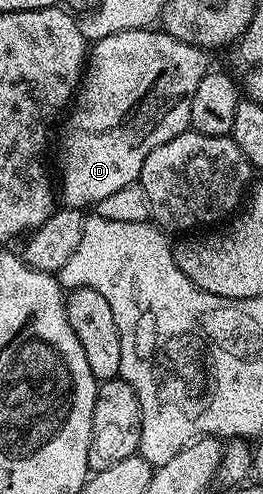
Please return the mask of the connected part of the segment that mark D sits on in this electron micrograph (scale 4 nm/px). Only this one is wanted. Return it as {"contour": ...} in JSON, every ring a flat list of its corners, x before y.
{"contour":[[161,29,117,31,116,33,112,33,112,37,104,37,103,39,97,40,89,48,88,58,82,72,82,78,78,84,78,90,72,100,72,106,65,116,65,119,67,119,66,124,62,127,62,136,58,139,58,175,62,178,60,199,65,206,90,209,95,204,104,201,106,197,111,197,117,190,124,189,130,184,137,184,139,182,142,173,142,162,148,157,148,153,152,149,156,149,160,145,172,141,172,137,184,133,190,127,192,93,196,93,196,85,200,85,200,81,206,76,206,72,211,70,212,63,210,63,210,55,211,52,207,48,197,47,191,43,173,39,167,31]]}

